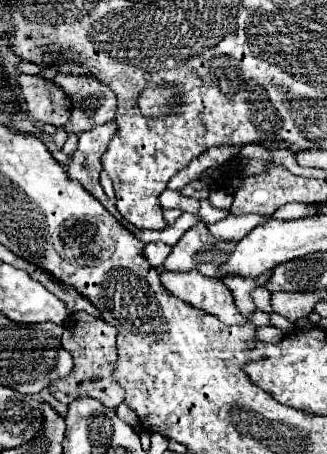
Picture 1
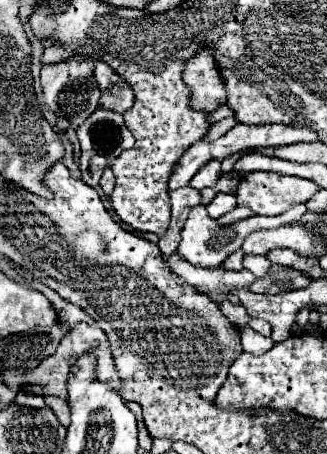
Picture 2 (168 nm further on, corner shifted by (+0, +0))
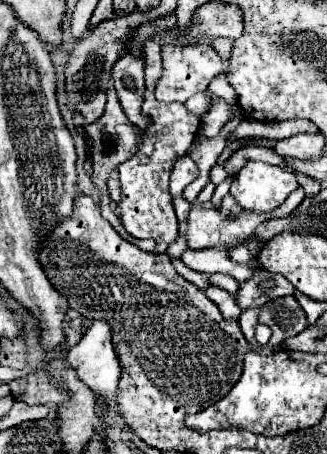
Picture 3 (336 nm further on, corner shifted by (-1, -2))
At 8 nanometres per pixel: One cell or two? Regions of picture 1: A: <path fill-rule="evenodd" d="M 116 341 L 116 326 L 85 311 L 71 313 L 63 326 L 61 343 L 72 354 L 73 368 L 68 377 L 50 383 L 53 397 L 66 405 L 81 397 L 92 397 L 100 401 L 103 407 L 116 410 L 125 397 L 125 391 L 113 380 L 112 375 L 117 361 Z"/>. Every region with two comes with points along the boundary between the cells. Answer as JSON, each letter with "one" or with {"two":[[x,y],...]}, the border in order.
{"A":"one"}

